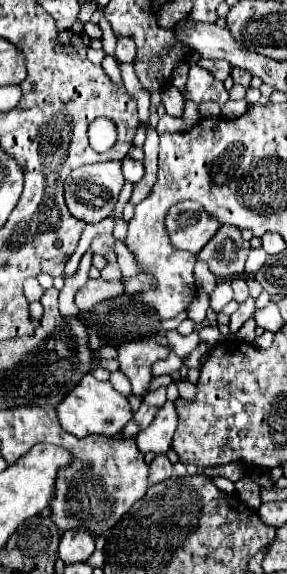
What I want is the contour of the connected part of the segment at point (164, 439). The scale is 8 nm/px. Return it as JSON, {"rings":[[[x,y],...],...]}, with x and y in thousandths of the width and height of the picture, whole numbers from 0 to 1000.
{"rings":[[[582,699],[561,713],[554,713],[554,723],[540,726],[540,733],[505,747],[491,751],[470,768],[477,768],[477,779],[512,789],[512,786],[533,786],[533,789],[582,789],[582,782],[596,779],[596,765],[603,765],[603,754],[610,754],[610,744],[617,744],[617,733],[624,733],[624,723],[610,716],[610,702]]]}

